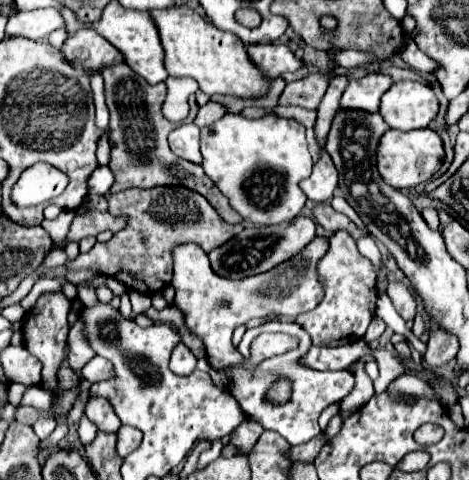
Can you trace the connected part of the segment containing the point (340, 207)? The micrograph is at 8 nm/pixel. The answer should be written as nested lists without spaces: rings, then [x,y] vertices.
[[[335,195],[333,199],[331,199],[331,207],[335,209],[335,211],[339,211],[339,213],[343,213],[343,215],[347,215],[355,225],[359,225],[359,227],[363,227],[363,221],[357,217],[357,211],[341,197],[341,195]]]

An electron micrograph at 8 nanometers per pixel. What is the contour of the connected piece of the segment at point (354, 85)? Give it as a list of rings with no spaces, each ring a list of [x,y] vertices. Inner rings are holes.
[[[369,73],[361,79],[351,79],[343,97],[343,109],[363,109],[363,111],[377,111],[381,95],[389,91],[393,79],[385,73]]]

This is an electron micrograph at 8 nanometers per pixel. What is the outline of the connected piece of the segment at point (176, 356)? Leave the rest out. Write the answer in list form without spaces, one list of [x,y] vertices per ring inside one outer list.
[[[179,343],[175,349],[173,349],[173,355],[171,355],[171,361],[169,361],[169,367],[175,375],[191,375],[195,371],[195,365],[197,365],[197,359],[195,355],[183,345]]]

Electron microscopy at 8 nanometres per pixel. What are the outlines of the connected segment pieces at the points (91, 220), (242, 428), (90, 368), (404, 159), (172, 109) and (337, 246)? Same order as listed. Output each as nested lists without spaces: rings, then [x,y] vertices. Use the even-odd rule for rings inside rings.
[[[87,211],[85,215],[73,219],[67,241],[80,241],[87,235],[97,235],[101,231],[117,233],[123,227],[125,227],[125,219],[121,219],[121,217],[113,217],[113,215],[101,213],[101,211]]]
[[[245,419],[231,435],[229,435],[229,443],[235,445],[239,449],[239,455],[249,455],[249,451],[253,449],[253,445],[257,443],[259,435],[263,433],[261,425],[251,421],[251,419]]]
[[[95,355],[89,363],[85,363],[85,367],[81,369],[81,375],[83,375],[87,381],[91,381],[91,383],[103,381],[103,379],[113,377],[113,365],[111,365],[107,359]]]
[[[389,129],[377,147],[377,167],[383,181],[395,189],[411,189],[419,183],[429,181],[441,167],[445,157],[441,137],[431,129],[415,129],[415,131],[397,131]]]
[[[169,77],[165,83],[167,83],[167,99],[163,103],[163,115],[175,123],[177,119],[185,119],[189,111],[187,99],[199,89],[199,85],[189,77]]]
[[[337,231],[329,237],[329,251],[317,261],[317,275],[325,289],[321,303],[297,317],[297,323],[311,335],[313,345],[343,345],[359,341],[371,319],[375,317],[375,271],[365,259],[347,231]]]

